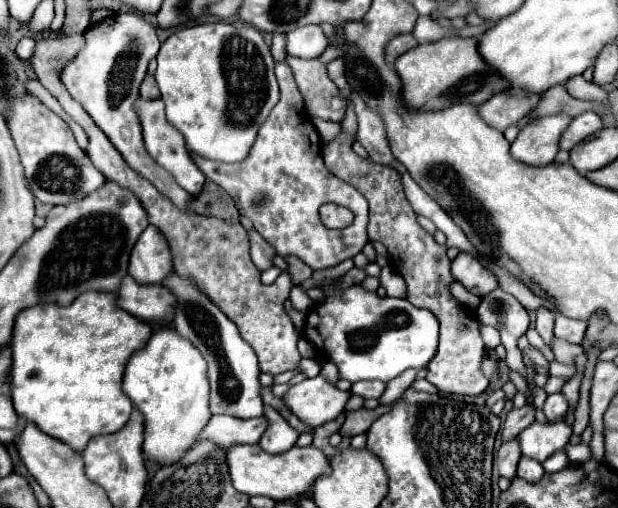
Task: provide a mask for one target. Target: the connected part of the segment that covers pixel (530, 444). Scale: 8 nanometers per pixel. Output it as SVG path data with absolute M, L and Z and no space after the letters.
M565 422L527 426L519 436L521 454L527 458L535 458L537 462L547 460L551 454L563 450L571 438L571 426Z

